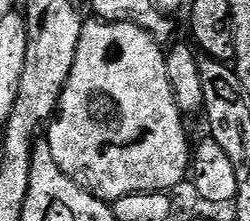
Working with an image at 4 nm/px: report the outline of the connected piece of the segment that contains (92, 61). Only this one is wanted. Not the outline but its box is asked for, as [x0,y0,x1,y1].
[46,20,193,204]

